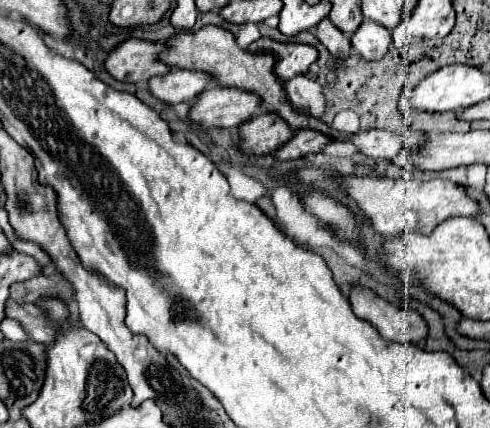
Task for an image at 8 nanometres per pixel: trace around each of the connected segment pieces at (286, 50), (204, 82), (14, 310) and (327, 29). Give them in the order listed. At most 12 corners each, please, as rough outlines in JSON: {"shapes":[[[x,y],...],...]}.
{"shapes":[[[261,38],[249,52],[275,58],[275,74],[285,82],[307,74],[317,50]],[[169,70],[147,82],[165,104],[193,102],[213,78],[195,70]],[[9,300],[5,318],[17,320],[29,340],[55,342],[49,318],[33,304]],[[329,18],[315,28],[319,42],[335,56],[347,58],[351,42]]]}

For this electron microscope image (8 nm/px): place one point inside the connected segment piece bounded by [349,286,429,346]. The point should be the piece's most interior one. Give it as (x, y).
(395, 324)

